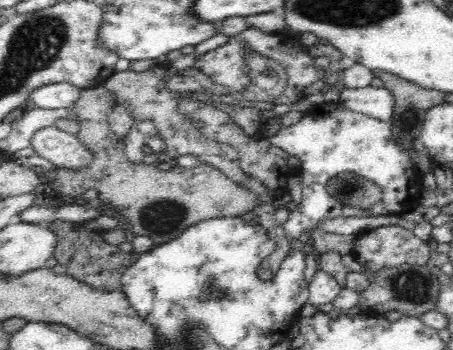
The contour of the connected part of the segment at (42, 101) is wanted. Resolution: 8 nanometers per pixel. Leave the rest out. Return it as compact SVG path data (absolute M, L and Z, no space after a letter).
M67 82L45 85L31 92L29 100L33 101L37 108L48 110L70 108L79 100L82 92L81 88L76 88Z

